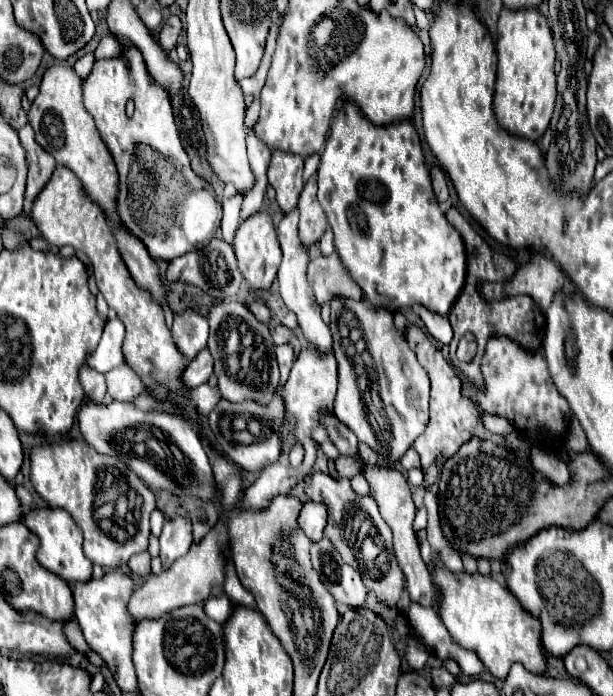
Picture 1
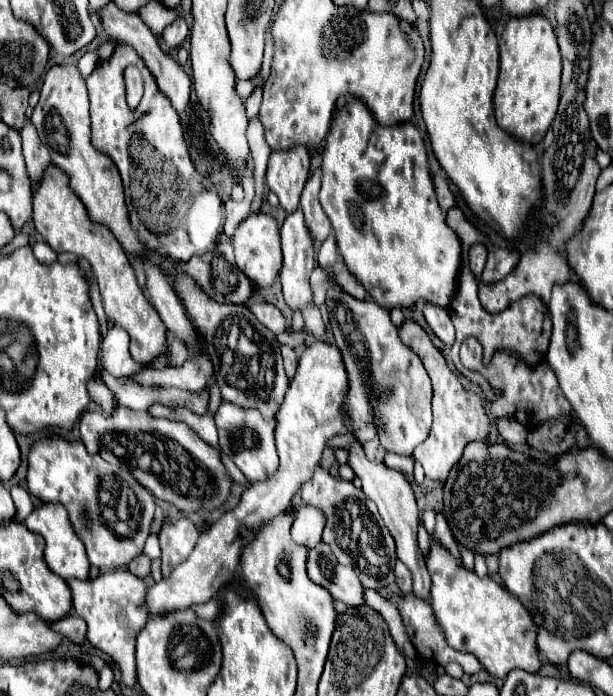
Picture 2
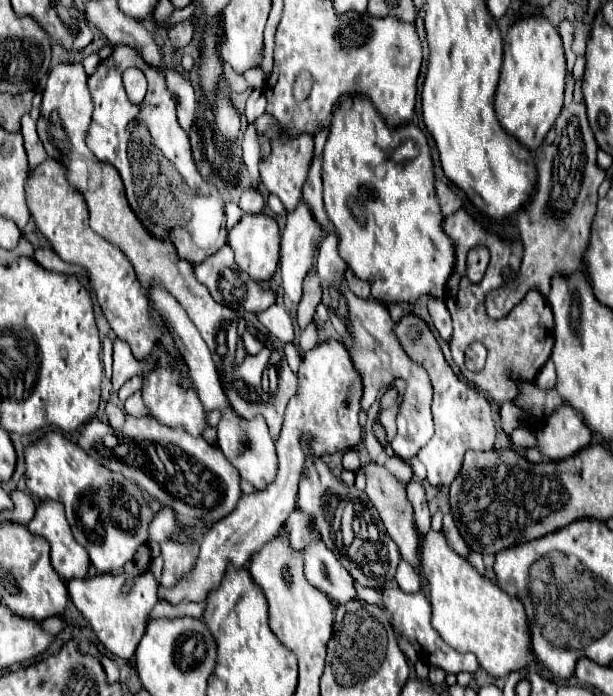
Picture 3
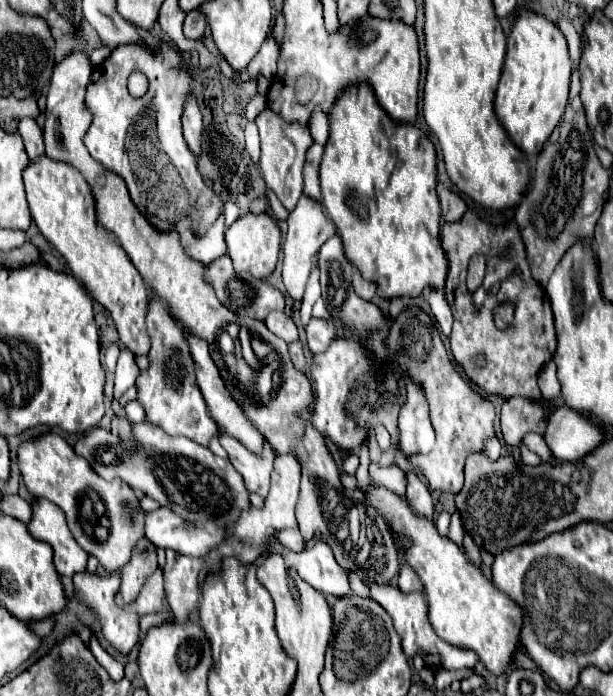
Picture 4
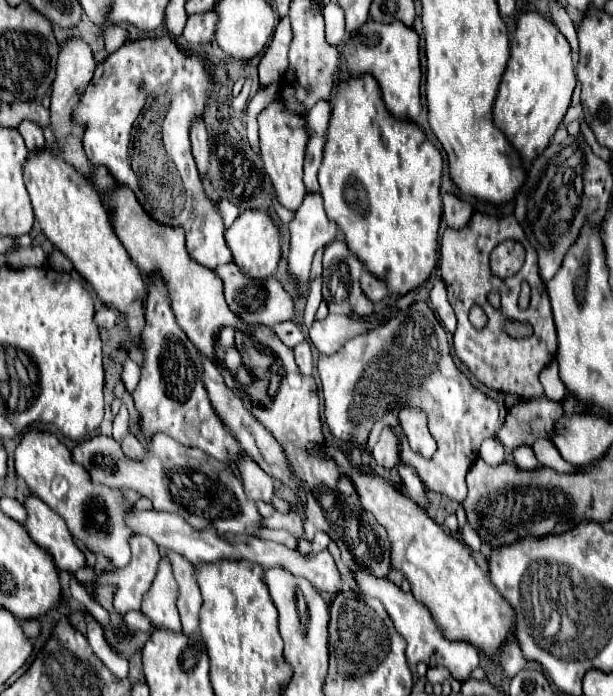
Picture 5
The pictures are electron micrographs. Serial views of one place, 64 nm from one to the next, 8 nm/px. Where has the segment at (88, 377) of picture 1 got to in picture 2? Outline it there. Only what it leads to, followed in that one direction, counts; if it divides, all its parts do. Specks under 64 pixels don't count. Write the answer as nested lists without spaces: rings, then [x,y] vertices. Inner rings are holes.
[[[96,374],[92,380],[88,380],[88,394],[90,394],[90,398],[92,398],[96,404],[100,404],[100,408],[102,408],[104,412],[112,412],[112,408],[116,406],[112,392],[108,390],[108,386],[104,384],[104,380],[102,380],[98,374]]]

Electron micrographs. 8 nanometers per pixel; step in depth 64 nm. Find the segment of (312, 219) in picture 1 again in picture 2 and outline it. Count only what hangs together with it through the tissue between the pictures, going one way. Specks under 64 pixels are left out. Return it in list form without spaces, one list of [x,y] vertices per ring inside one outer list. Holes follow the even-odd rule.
[[[320,168],[312,174],[312,178],[308,178],[300,196],[300,208],[304,212],[304,222],[310,236],[316,242],[322,242],[332,232],[332,226],[328,224],[328,216],[320,206],[318,192],[320,192]]]

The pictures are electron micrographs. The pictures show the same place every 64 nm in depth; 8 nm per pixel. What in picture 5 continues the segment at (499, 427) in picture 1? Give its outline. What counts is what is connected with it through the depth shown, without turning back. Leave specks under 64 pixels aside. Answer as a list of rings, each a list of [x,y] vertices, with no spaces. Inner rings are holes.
[[[538,438],[532,442],[532,450],[536,454],[536,458],[540,460],[540,464],[548,466],[548,468],[556,468],[558,472],[570,472],[574,470],[562,456],[558,456],[550,444],[548,438]]]

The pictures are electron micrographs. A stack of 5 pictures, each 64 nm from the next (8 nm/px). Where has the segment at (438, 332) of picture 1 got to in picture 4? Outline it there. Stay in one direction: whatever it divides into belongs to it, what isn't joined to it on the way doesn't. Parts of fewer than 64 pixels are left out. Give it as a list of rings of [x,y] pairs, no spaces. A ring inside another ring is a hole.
[[[432,290],[428,302],[430,302],[432,314],[434,314],[434,318],[436,318],[436,324],[438,324],[438,328],[440,328],[440,334],[450,336],[454,318],[452,318],[452,312],[450,312],[450,308],[448,308],[448,302],[444,300],[444,294],[442,294],[440,290]]]

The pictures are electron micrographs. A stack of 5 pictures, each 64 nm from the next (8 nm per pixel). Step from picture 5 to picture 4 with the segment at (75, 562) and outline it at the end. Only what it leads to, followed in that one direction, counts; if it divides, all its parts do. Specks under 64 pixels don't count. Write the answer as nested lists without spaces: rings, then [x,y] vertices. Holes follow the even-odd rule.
[[[48,500],[32,502],[34,516],[28,524],[30,534],[36,540],[48,542],[54,550],[54,566],[60,576],[74,576],[86,572],[88,554],[76,544],[72,532],[66,526],[64,512]]]

